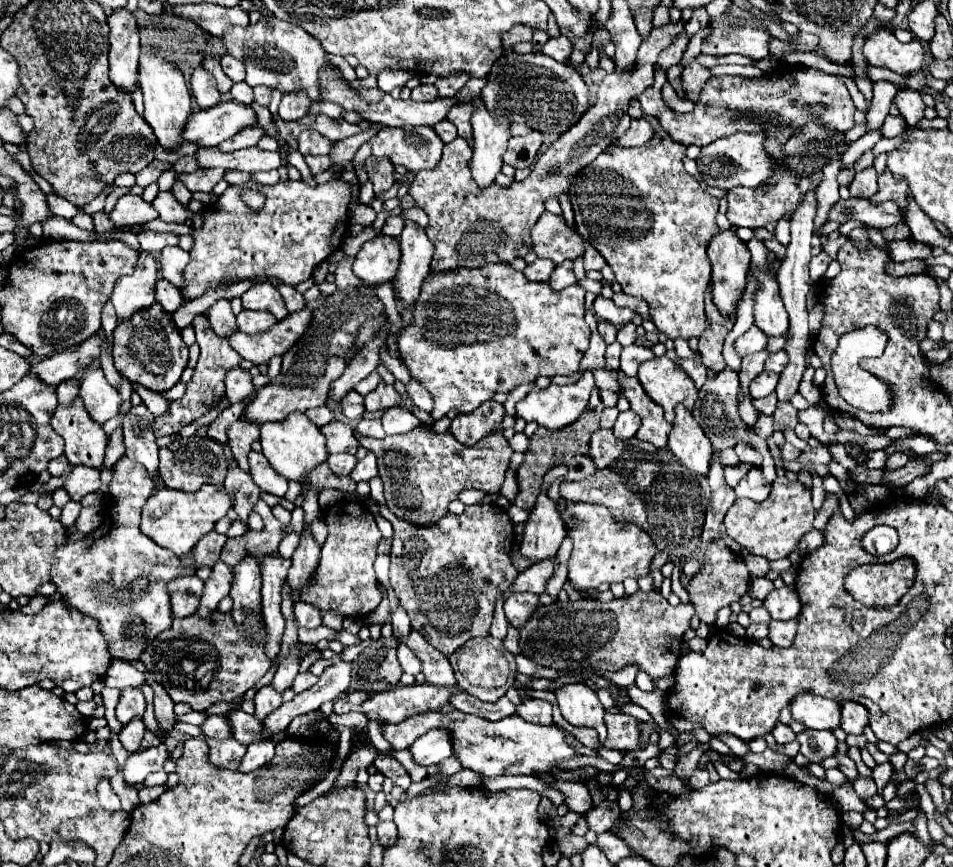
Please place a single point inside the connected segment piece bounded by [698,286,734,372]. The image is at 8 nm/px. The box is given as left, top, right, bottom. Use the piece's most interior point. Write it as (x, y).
(710, 344)

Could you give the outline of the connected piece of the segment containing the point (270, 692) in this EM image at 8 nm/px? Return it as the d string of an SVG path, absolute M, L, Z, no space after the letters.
M270 684L262 686L254 696L254 704L256 704L258 720L264 720L270 712L274 712L282 704L282 694L274 692L274 688L270 688Z

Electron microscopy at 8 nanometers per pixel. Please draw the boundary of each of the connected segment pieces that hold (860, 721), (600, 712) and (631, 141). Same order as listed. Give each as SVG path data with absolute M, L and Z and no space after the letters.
M842 702L840 714L842 714L840 728L846 734L862 734L862 730L868 726L866 708L862 708L858 702Z
M584 682L568 684L556 690L556 700L562 716L572 726L586 726L598 732L598 740L604 744L606 726L604 726L604 706L598 700L594 688Z
M646 118L632 120L628 132L622 138L618 138L618 144L622 144L622 146L642 146L650 140L650 134L652 134L652 124Z

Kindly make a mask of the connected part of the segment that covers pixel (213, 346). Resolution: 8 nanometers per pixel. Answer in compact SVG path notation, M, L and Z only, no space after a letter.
M200 314L192 320L192 328L196 332L196 342L200 346L200 360L194 368L194 376L186 386L186 394L180 400L168 402L168 412L164 412L162 416L158 416L154 420L154 434L156 436L172 436L176 432L180 432L184 426L196 422L198 418L202 418L214 402L218 402L224 396L224 376L230 368L234 368L234 364L242 362L242 356L238 356L238 352L234 352L234 348L230 348L230 344L226 344L226 338L220 338L208 324L206 316Z

